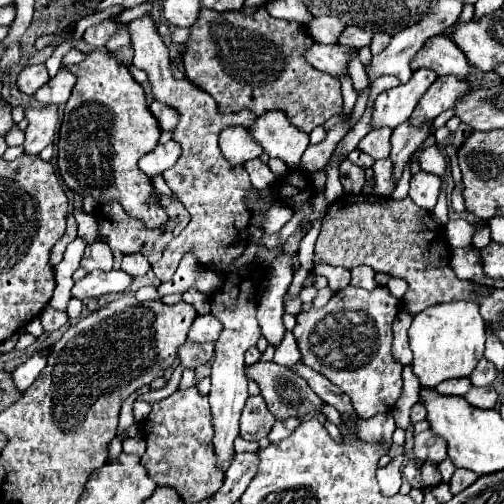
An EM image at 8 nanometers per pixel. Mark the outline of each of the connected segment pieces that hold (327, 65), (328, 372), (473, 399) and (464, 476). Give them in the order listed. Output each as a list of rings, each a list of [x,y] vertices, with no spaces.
[[[312,42],[312,46],[308,46],[304,50],[306,62],[310,62],[314,68],[328,72],[332,76],[342,76],[348,64],[348,46],[322,46],[320,42]]]
[[[346,286],[344,290],[336,292],[324,308],[310,308],[308,312],[300,312],[296,316],[294,336],[302,362],[336,384],[340,392],[352,400],[358,416],[362,418],[390,412],[402,394],[402,364],[392,356],[392,322],[400,308],[402,302],[394,298],[386,286],[376,286],[374,290]]]
[[[494,386],[470,388],[464,398],[466,398],[472,406],[476,406],[476,408],[494,408],[496,402],[498,402],[498,394],[496,394]]]
[[[456,468],[456,472],[452,474],[452,480],[450,480],[450,490],[452,490],[454,494],[458,494],[458,492],[462,492],[464,488],[468,488],[476,478],[478,478],[478,474],[474,474],[474,472],[470,472],[470,470]]]

